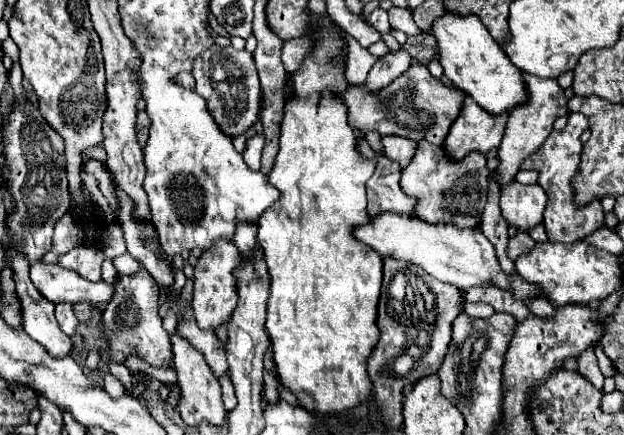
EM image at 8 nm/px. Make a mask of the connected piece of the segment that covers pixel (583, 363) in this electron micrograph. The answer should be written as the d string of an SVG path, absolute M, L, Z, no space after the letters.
M588 348L586 352L580 354L580 358L578 358L578 372L580 372L584 378L588 378L596 388L602 388L604 376L602 376L602 372L598 370L598 362L596 362L596 356L594 356L594 350L592 350L592 348Z

